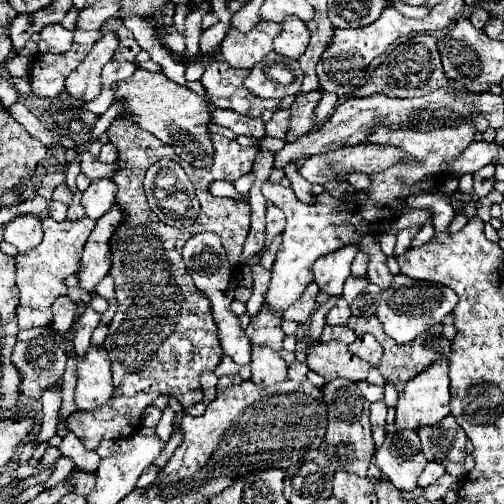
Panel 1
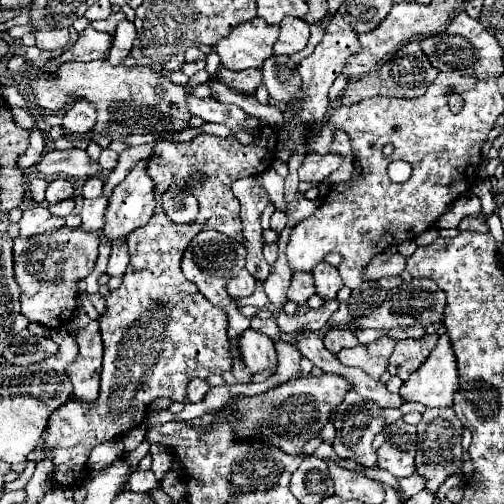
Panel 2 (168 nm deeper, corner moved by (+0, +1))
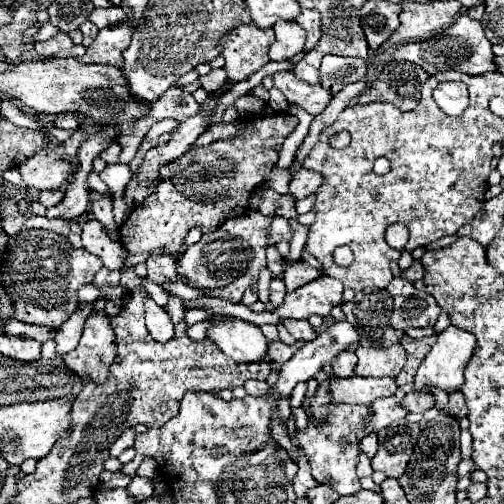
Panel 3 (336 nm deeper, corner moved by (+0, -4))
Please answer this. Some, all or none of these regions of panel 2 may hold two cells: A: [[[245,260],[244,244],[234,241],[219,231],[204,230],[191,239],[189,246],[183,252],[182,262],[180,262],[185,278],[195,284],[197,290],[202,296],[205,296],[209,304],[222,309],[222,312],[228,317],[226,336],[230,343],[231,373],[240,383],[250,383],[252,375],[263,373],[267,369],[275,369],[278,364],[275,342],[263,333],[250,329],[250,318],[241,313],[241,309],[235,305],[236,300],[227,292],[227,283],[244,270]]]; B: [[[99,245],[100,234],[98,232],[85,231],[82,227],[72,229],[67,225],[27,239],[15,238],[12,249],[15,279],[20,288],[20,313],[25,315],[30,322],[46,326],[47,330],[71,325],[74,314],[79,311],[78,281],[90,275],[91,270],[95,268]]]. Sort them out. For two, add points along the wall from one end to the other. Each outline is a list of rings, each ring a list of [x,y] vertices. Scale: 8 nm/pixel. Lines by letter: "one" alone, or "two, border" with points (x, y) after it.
A: two, border (249, 329), (247, 328), (239, 337), (239, 351), (244, 365), (252, 374)
B: one

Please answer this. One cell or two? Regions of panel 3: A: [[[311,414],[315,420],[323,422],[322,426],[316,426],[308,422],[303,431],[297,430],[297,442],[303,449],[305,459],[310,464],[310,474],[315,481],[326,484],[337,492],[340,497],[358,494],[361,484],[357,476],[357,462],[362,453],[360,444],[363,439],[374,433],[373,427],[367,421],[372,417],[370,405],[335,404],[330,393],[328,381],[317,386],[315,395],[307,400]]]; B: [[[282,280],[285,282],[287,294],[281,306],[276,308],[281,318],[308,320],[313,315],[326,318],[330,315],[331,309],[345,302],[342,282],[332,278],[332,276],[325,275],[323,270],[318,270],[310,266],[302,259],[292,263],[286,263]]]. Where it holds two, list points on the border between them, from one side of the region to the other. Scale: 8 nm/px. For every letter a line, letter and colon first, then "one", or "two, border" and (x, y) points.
A: one
B: two, border (322, 274), (304, 283), (287, 293)

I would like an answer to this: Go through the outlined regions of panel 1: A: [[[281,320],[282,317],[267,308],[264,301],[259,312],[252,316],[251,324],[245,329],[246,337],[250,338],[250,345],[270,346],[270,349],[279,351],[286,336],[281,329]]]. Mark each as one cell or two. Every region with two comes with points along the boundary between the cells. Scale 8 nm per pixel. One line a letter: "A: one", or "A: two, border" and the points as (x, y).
A: one

